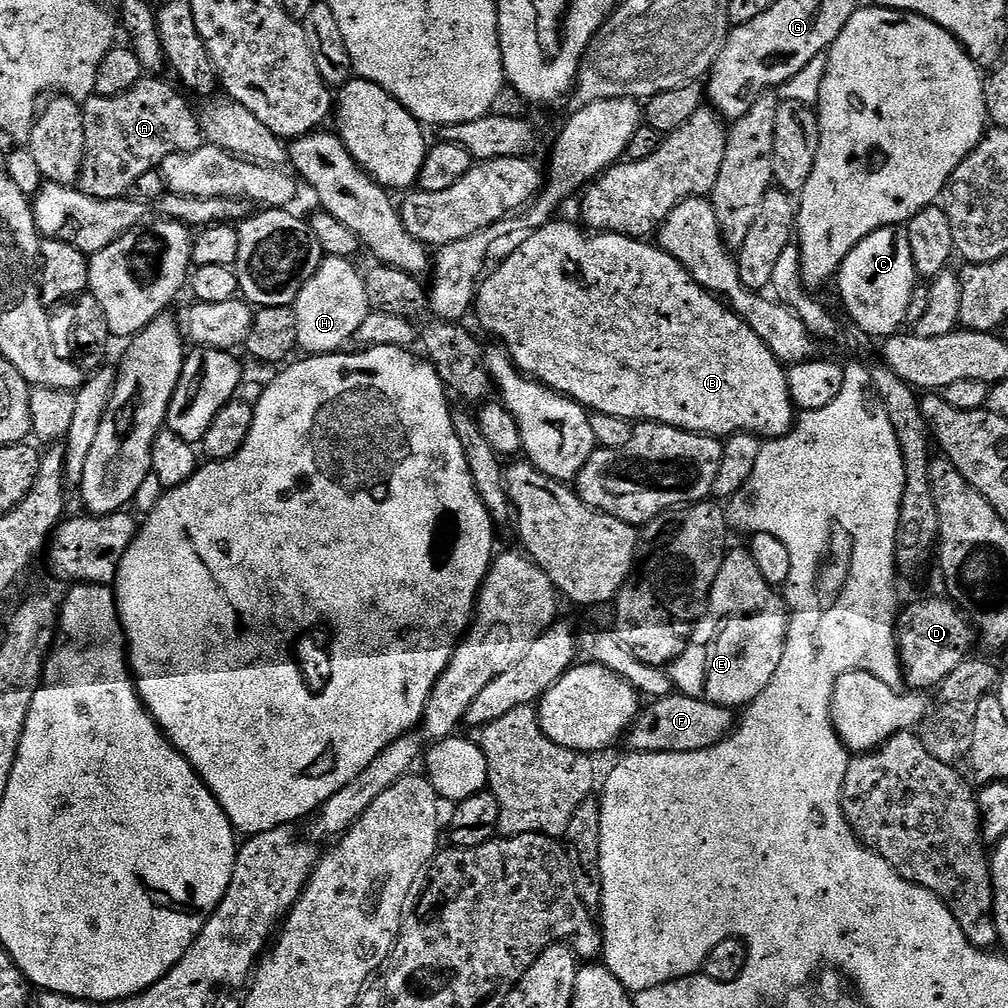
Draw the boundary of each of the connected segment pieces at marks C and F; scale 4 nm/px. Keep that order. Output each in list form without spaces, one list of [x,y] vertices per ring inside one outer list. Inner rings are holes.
[[[900,226],[879,228],[862,238],[840,264],[839,280],[840,300],[855,327],[873,338],[897,335],[904,324],[910,298],[918,288],[907,231]]]
[[[676,692],[668,697],[655,699],[648,705],[638,715],[628,734],[628,743],[630,742],[633,751],[692,753],[710,749],[731,736],[738,724],[733,709],[690,698],[684,693]]]

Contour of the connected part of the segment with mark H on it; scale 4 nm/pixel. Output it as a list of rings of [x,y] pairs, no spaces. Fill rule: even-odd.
[[[342,256],[327,257],[321,262],[314,278],[302,286],[294,305],[294,323],[297,345],[305,348],[305,353],[339,353],[345,347],[343,344],[355,337],[358,326],[366,322],[370,305],[364,276],[352,263],[351,259]]]

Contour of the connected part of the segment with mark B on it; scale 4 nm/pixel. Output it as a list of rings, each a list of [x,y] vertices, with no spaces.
[[[556,223],[543,224],[529,235],[532,236],[529,240],[524,240],[521,244],[519,241],[512,251],[503,257],[502,262],[497,263],[500,265],[497,266],[496,273],[492,277],[489,275],[476,293],[474,312],[480,315],[481,326],[486,331],[500,336],[499,343],[507,348],[512,363],[521,372],[531,376],[533,380],[539,380],[560,395],[577,400],[593,413],[620,416],[629,422],[669,424],[675,428],[685,428],[688,432],[702,432],[706,436],[717,438],[729,438],[736,433],[751,433],[759,438],[775,438],[784,436],[792,430],[794,405],[790,398],[785,365],[776,359],[775,354],[764,345],[762,338],[758,338],[756,331],[746,321],[741,320],[731,307],[721,303],[707,288],[696,284],[692,275],[675,258],[647,239],[613,232],[591,232],[579,223]]]

